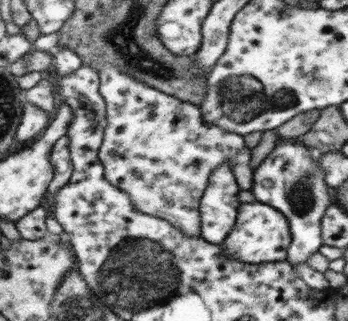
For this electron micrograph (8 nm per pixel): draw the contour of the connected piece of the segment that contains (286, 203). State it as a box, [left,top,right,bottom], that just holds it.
[252,142,332,268]

